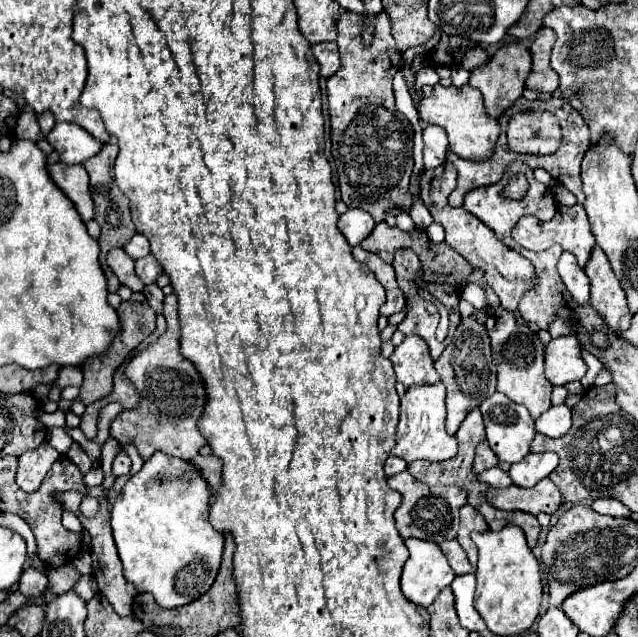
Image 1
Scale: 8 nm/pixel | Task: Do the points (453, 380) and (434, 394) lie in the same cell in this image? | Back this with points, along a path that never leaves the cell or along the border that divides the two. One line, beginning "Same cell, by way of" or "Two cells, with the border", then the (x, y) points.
Two cells, with the border (440, 382), (442, 382), (445, 387), (445, 406), (447, 409), (447, 419), (445, 422), (446, 431), (450, 435), (454, 436)

